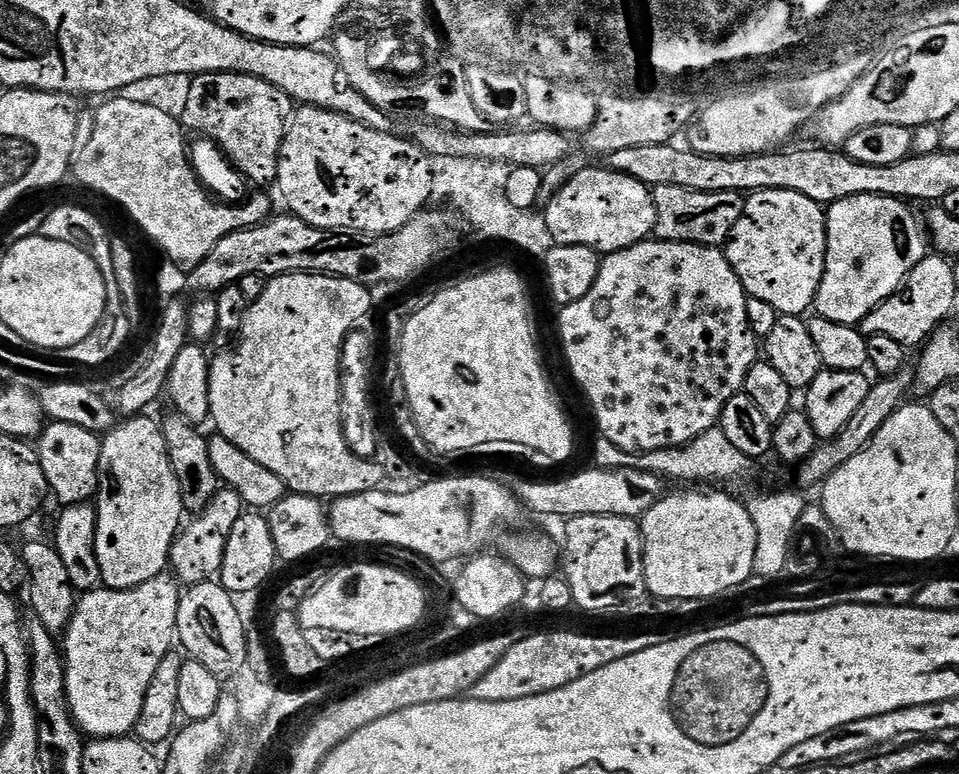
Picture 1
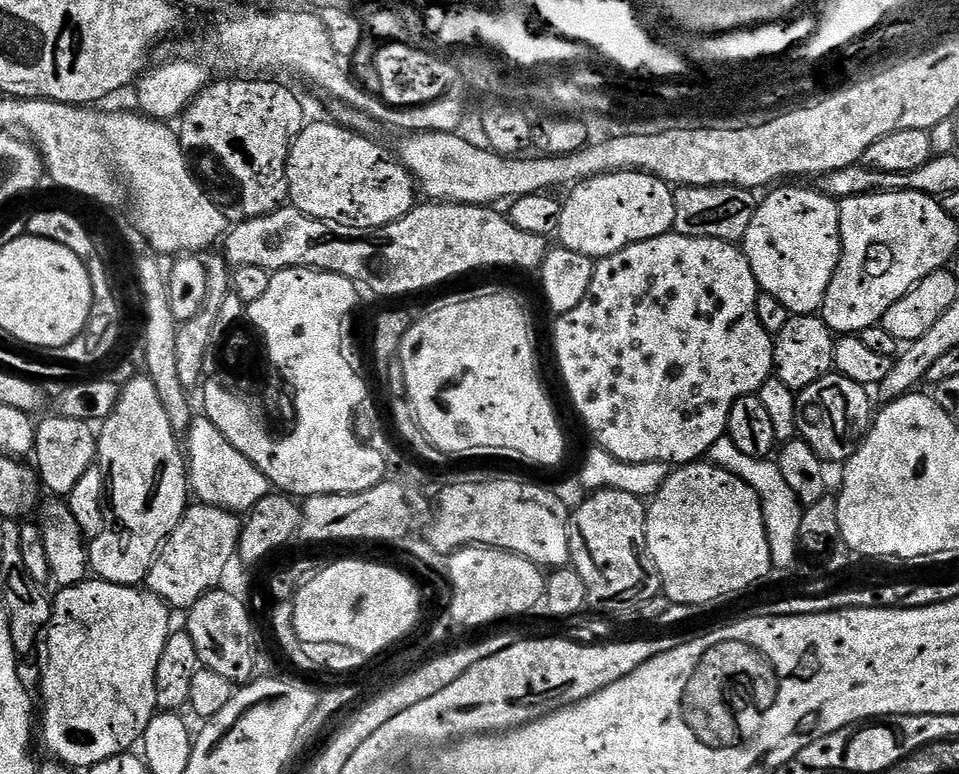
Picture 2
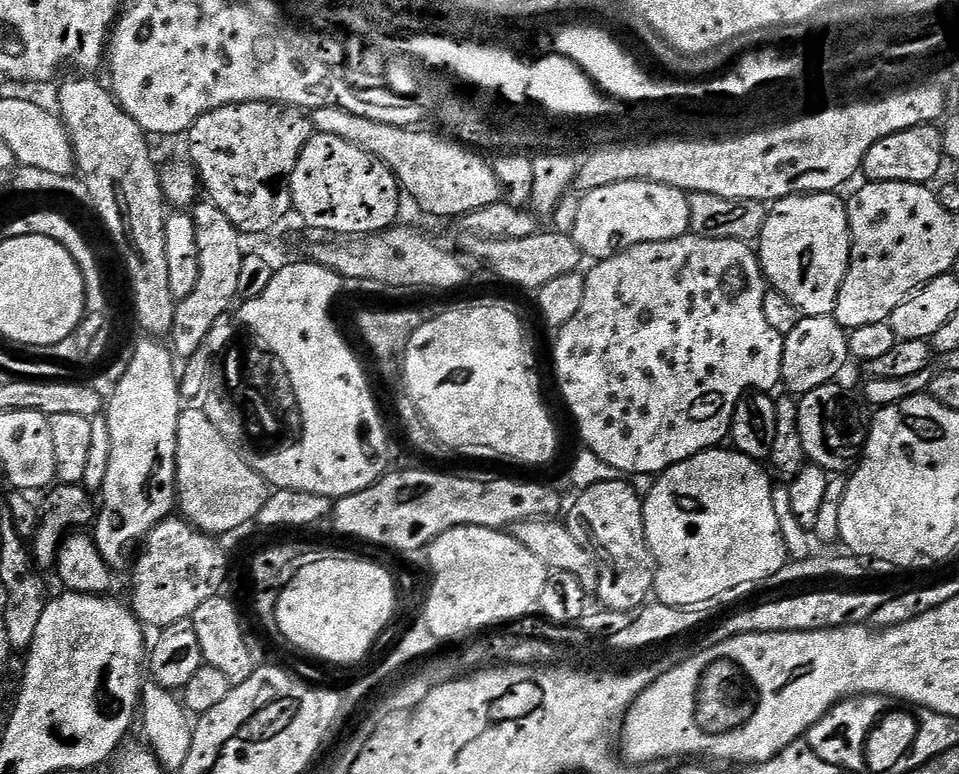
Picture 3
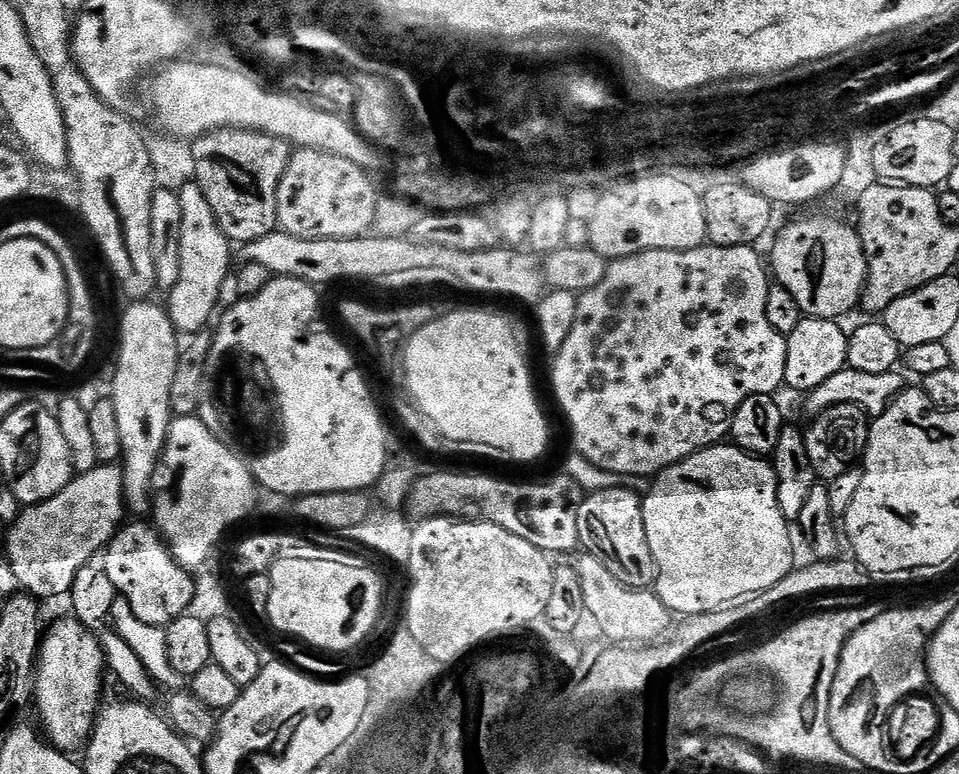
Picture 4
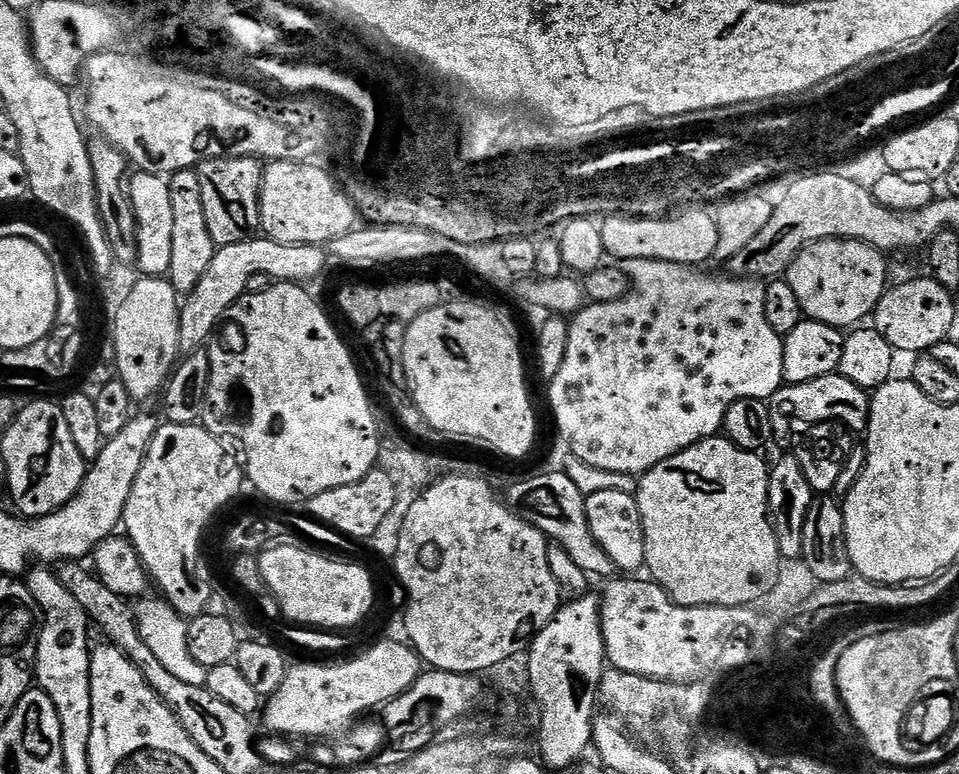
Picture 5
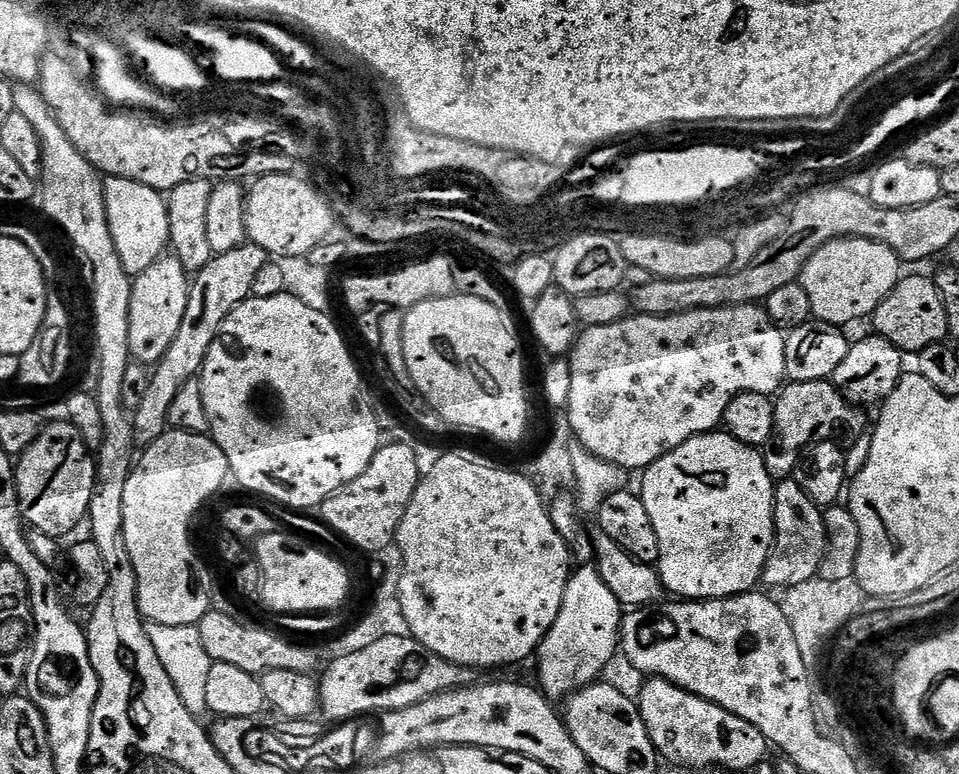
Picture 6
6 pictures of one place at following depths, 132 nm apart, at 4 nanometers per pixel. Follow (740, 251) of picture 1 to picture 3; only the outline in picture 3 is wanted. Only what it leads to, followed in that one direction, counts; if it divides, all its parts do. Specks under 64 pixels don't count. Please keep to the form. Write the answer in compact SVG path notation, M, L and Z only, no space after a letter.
M809 192L777 200L768 208L768 217L760 231L758 255L765 281L786 294L805 316L835 313L838 290L842 290L852 257L848 206L838 197L836 192Z

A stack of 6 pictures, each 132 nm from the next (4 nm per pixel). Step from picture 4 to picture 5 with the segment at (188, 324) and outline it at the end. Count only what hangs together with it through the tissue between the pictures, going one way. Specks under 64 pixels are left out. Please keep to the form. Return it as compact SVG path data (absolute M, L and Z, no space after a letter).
M197 169L173 172L167 177L167 182L174 213L173 247L167 279L171 280L177 294L187 294L194 290L194 286L198 286L198 282L202 282L202 274L206 274L218 245L214 238L210 238L210 230L206 226L206 210L202 207L202 182L198 182Z

